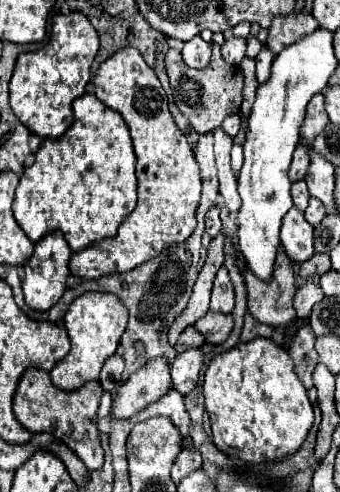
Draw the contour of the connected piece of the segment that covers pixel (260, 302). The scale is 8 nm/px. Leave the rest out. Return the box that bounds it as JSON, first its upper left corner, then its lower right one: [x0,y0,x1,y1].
[244,249,296,327]

